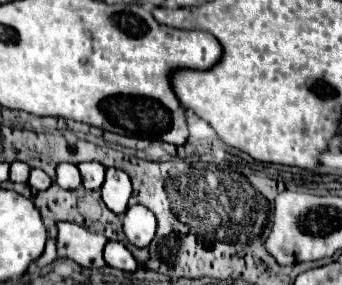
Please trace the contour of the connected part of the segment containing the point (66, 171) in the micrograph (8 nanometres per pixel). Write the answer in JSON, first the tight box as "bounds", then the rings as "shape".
{"bounds":[55,164,81,190],"shape":[[[59,164],[57,166],[57,178],[55,182],[65,188],[65,190],[73,190],[81,186],[81,174],[79,168],[75,164]]]}

